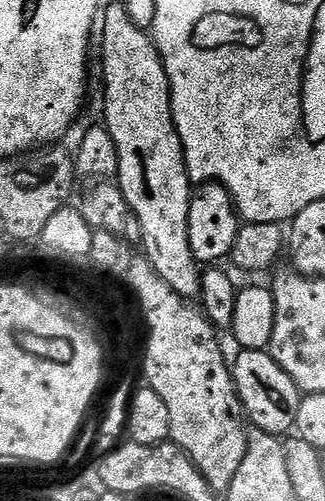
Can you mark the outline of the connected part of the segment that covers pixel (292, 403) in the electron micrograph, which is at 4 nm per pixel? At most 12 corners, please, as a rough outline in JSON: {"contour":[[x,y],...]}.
{"contour":[[242,350],[233,384],[248,422],[296,428],[303,393],[268,350]]}

